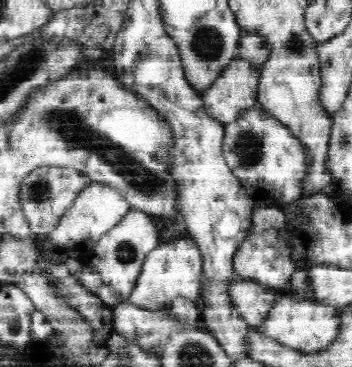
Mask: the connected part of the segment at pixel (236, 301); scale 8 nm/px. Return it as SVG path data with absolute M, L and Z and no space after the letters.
M239 277L231 286L231 299L240 318L249 327L258 328L268 320L278 296L254 281Z

